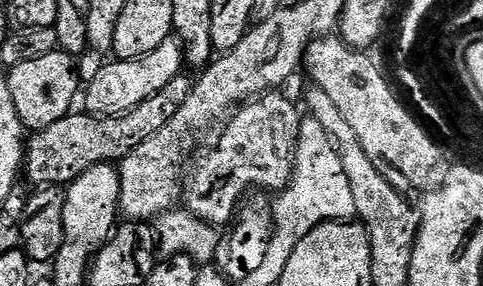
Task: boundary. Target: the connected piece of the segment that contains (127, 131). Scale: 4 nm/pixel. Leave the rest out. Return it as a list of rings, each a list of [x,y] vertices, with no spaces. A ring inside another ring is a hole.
[[[182,74],[171,78],[159,94],[151,94],[147,102],[135,106],[122,116],[98,116],[96,114],[70,114],[64,116],[55,126],[47,126],[42,132],[34,132],[28,137],[23,161],[23,172],[33,186],[68,186],[75,178],[87,174],[91,166],[100,164],[116,165],[124,160],[135,146],[143,146],[147,138],[159,134],[175,113],[183,107],[183,102],[191,94],[195,80],[191,75]]]

